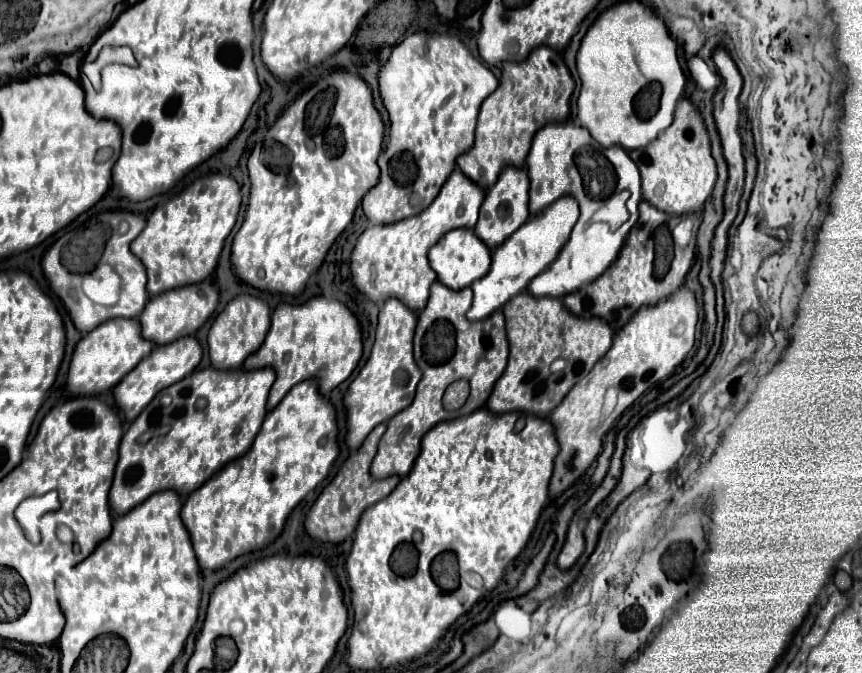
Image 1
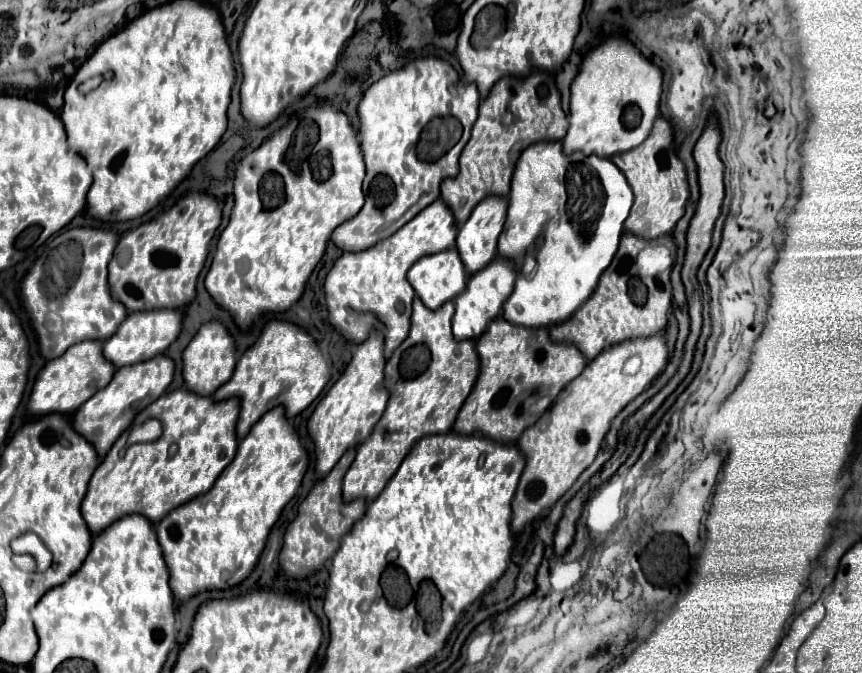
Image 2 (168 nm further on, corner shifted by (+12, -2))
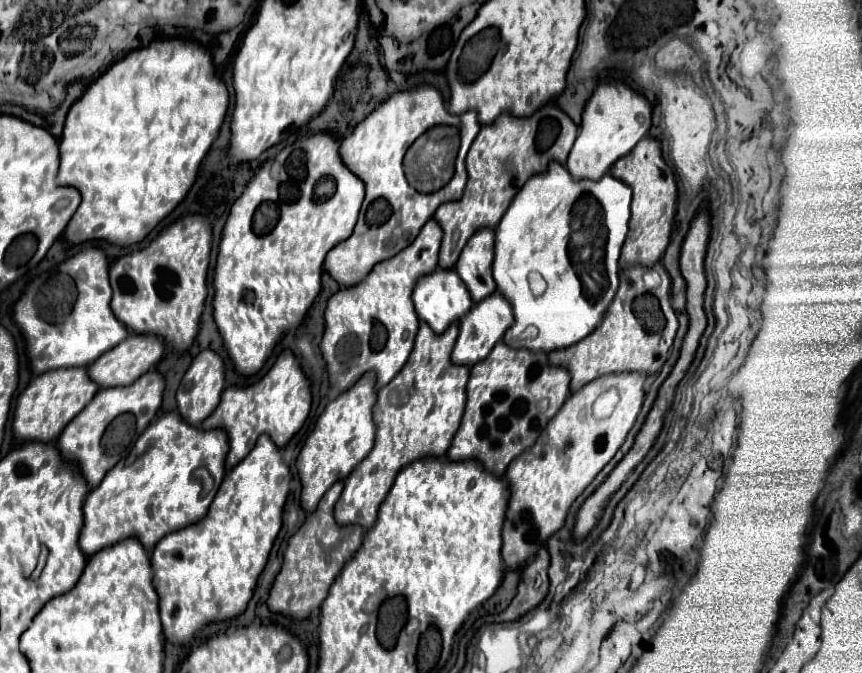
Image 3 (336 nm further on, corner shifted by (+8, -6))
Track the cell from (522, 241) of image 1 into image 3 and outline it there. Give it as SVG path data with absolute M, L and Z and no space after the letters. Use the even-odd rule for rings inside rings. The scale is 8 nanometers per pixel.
M496 290L490 296L486 296L484 300L476 302L472 306L472 310L460 320L460 334L458 334L456 346L452 350L452 362L474 366L476 362L484 360L490 354L492 346L502 340L504 332L510 326L512 326L512 304Z

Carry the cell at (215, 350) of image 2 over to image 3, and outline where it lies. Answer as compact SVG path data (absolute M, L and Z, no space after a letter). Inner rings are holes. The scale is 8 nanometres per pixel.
M200 350L186 370L176 400L178 412L192 426L200 426L204 418L218 406L224 390L224 360L214 350Z

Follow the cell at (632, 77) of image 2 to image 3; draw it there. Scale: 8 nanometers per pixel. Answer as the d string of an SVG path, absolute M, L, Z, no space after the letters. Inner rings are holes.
M600 82L586 102L580 134L568 154L566 168L574 178L592 178L598 180L610 170L610 166L626 156L652 128L652 106L648 98L630 88L626 82Z

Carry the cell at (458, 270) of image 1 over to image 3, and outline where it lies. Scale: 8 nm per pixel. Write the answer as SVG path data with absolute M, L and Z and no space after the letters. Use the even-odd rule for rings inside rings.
M438 268L438 270L430 272L428 276L418 278L418 282L414 286L412 302L414 302L414 308L420 316L420 320L428 322L436 334L444 332L450 324L458 322L472 308L472 298L454 268Z

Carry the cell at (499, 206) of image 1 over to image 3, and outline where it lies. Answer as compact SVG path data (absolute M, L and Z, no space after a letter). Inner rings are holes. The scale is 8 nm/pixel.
M492 228L476 230L468 240L468 244L464 246L454 266L454 270L466 284L474 302L486 298L496 290L496 284L492 278L494 238L496 238L496 232Z

